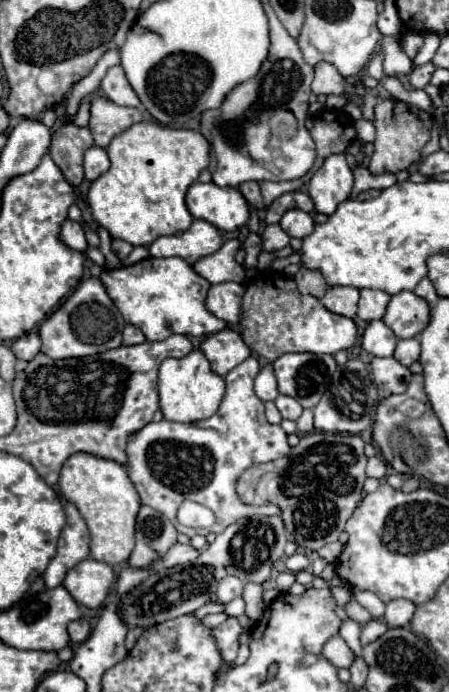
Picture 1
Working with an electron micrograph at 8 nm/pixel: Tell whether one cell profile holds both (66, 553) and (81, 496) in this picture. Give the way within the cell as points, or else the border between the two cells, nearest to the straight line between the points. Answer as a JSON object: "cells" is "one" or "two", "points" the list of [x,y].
{"cells":"two","points":[[63,502],[69,501],[75,504],[87,523],[90,532],[90,557]]}

